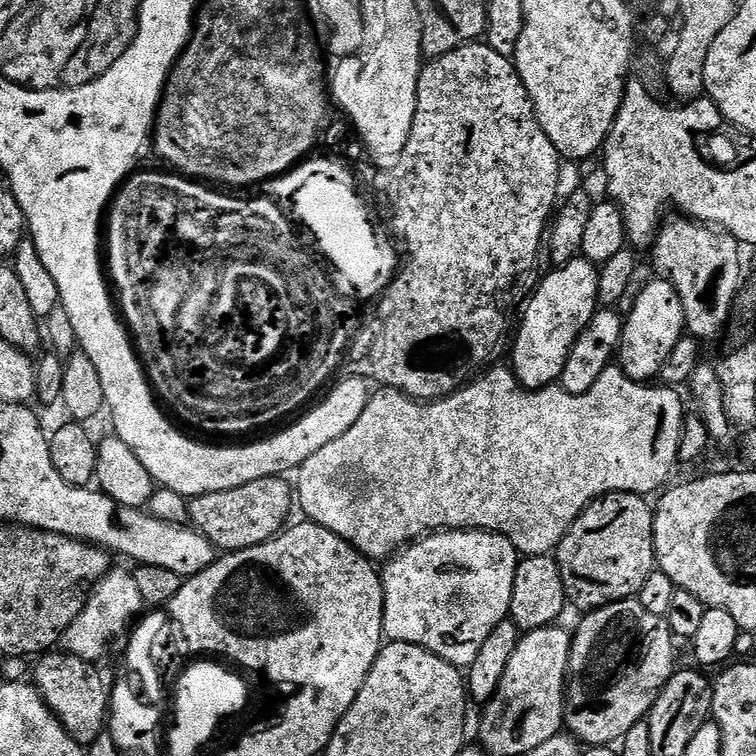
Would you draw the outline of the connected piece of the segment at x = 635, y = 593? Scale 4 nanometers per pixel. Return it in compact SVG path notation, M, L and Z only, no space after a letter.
M607 492L592 501L588 508L570 526L562 538L554 555L564 574L564 587L569 601L572 600L583 610L601 608L603 604L613 604L615 600L630 600L639 597L646 586L650 574L657 571L656 543L654 542L653 505L647 504L639 492Z

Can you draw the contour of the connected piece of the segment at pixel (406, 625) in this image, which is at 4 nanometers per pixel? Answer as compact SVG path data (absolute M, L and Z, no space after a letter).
M454 528L437 530L419 537L399 549L387 561L382 571L384 581L384 634L389 641L404 640L407 644L421 644L437 656L456 658L460 648L475 654L490 638L490 630L509 619L514 594L514 578L521 557L507 536L486 532L483 528Z

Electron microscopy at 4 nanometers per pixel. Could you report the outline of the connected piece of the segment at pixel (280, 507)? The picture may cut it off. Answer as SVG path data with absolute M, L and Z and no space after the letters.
M283 475L267 476L266 478L258 478L258 482L246 482L246 486L238 486L234 490L206 492L202 496L197 496L190 508L190 520L191 518L193 520L191 523L197 532L203 533L208 541L225 553L265 544L267 540L272 540L280 535L282 529L289 523L288 515L292 512L292 504L294 508L293 485L289 481L287 484L284 479Z

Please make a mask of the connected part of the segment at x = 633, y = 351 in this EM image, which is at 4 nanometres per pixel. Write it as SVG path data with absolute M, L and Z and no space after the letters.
M652 278L637 294L632 313L624 320L624 333L618 349L619 367L633 378L655 377L685 332L684 306L678 290L669 280Z

